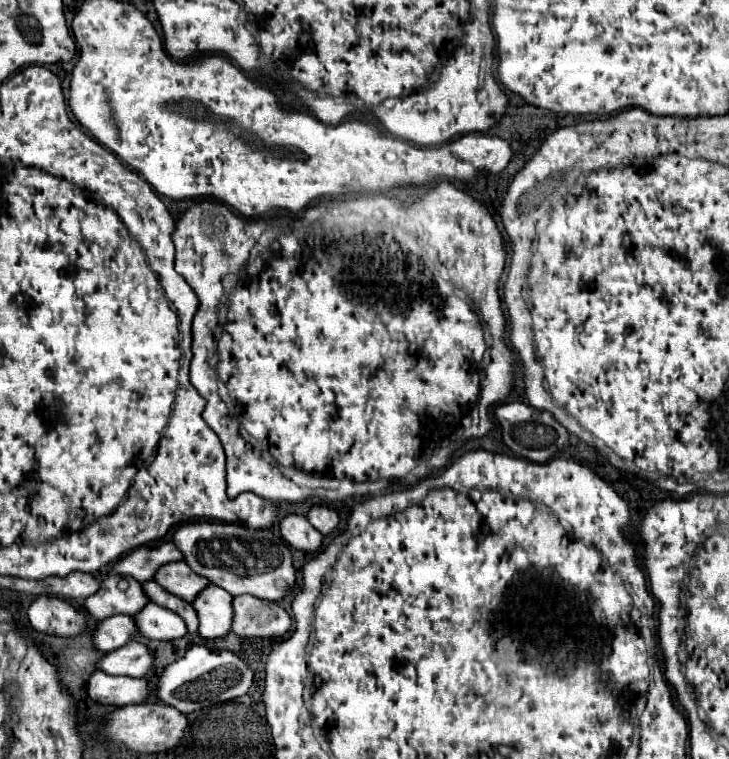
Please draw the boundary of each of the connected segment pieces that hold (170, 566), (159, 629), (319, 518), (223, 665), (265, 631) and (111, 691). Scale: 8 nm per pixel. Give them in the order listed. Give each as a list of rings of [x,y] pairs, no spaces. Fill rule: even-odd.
[[[173,561],[173,563],[165,563],[161,565],[161,569],[157,569],[153,581],[157,581],[165,591],[173,593],[175,597],[181,597],[183,601],[193,601],[193,597],[197,597],[197,593],[201,589],[205,589],[209,585],[209,581],[197,573],[193,573],[189,569],[189,565],[185,565],[185,561]]]
[[[147,603],[145,609],[133,615],[133,623],[137,625],[137,635],[151,641],[171,641],[187,635],[187,627],[181,617],[157,603]]]
[[[315,505],[315,507],[311,507],[309,513],[307,513],[307,519],[309,519],[309,523],[311,523],[321,535],[329,535],[329,533],[337,527],[337,523],[339,523],[337,511],[333,511],[333,509],[325,507],[325,505]]]
[[[195,645],[181,659],[169,663],[163,669],[163,673],[157,681],[155,695],[157,695],[159,703],[175,707],[177,711],[187,715],[187,713],[199,711],[203,707],[215,705],[215,703],[237,699],[237,697],[245,695],[251,685],[253,685],[253,671],[235,653],[231,653],[231,651],[219,653],[219,651],[211,651],[203,645]]]
[[[253,595],[233,597],[233,633],[241,637],[283,637],[291,629],[291,617],[273,601],[265,601]]]
[[[95,671],[95,673],[91,673],[91,677],[87,681],[85,693],[95,703],[123,707],[123,705],[143,703],[149,695],[149,689],[147,689],[145,679],[115,677],[115,675],[107,675],[103,671]]]

